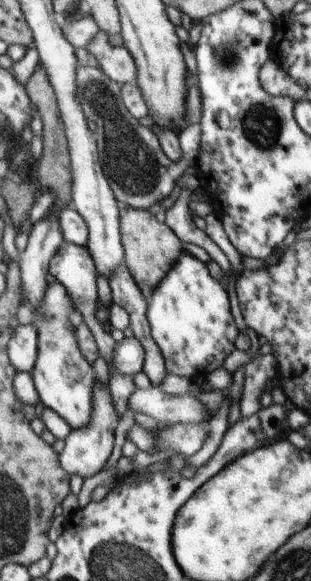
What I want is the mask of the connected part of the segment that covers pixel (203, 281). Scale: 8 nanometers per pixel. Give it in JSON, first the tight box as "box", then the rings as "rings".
{"box":[147,250,240,378],"rings":[[[181,250],[171,270],[157,284],[147,298],[147,312],[151,336],[162,353],[167,373],[191,378],[197,370],[212,370],[211,360],[217,350],[223,350],[220,363],[235,351],[235,338],[240,331],[231,314],[229,296],[220,282],[211,277],[205,263]]]}

